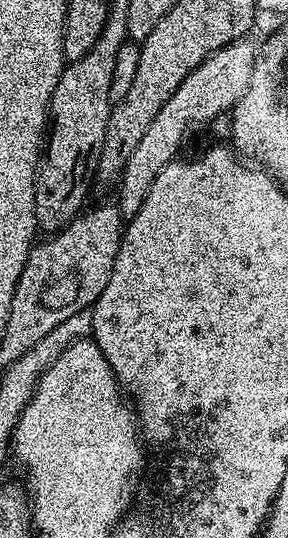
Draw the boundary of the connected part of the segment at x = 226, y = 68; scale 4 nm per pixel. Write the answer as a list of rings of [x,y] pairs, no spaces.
[[[250,37],[239,38],[209,55],[196,70],[185,76],[185,80],[181,80],[177,92],[165,100],[165,108],[161,108],[153,124],[145,128],[145,136],[141,136],[133,156],[129,156],[129,164],[125,164],[123,177],[117,183],[117,205],[124,219],[130,220],[137,216],[145,196],[149,196],[153,188],[153,180],[157,180],[161,168],[168,166],[180,153],[179,145],[186,140],[187,133],[194,126],[203,126],[213,121],[218,114],[226,115],[239,103],[241,96],[245,96],[245,88],[249,88],[249,80],[253,80],[257,57],[257,46],[251,41]]]

